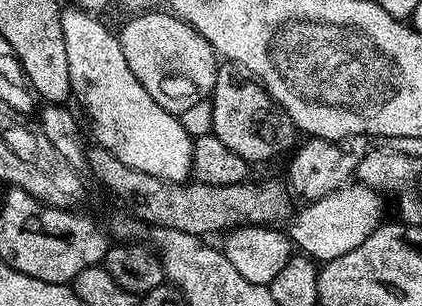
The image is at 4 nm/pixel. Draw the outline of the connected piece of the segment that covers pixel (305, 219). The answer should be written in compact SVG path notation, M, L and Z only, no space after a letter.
M353 181L304 206L305 209L301 210L299 215L297 213L290 222L292 225L290 228L288 226L287 234L292 244L304 256L317 263L326 263L347 255L378 229L384 220L384 206L386 207L386 204L382 194Z

